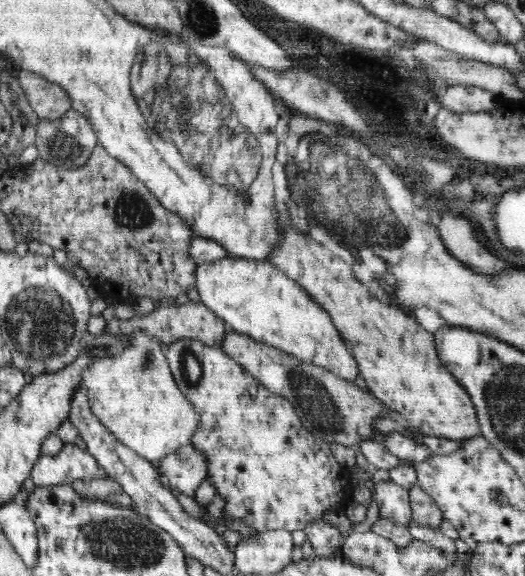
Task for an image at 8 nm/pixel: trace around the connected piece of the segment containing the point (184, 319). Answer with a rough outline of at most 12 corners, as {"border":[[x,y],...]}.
{"border":[[201,302],[157,303],[150,314],[113,319],[113,335],[142,330],[164,346],[188,338],[223,344],[229,328]]}

